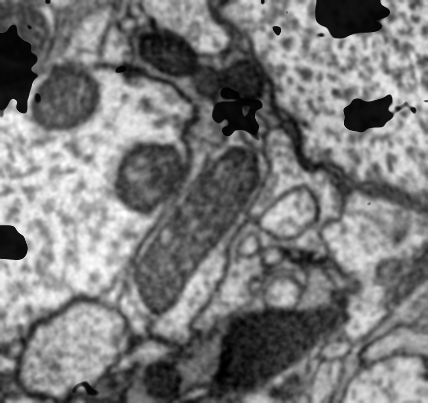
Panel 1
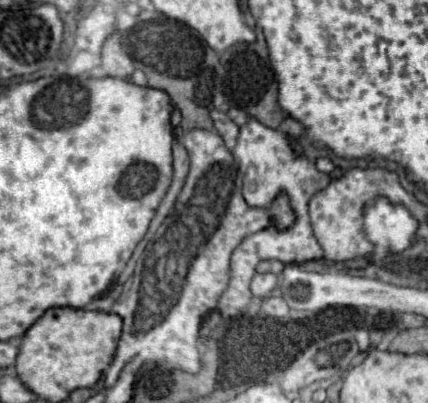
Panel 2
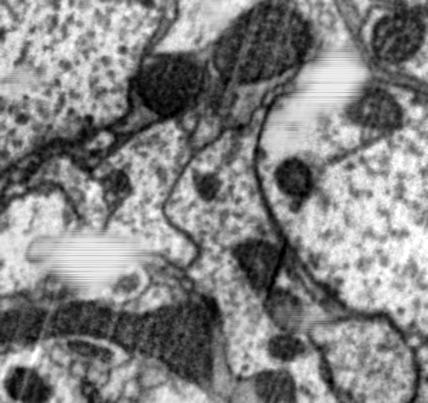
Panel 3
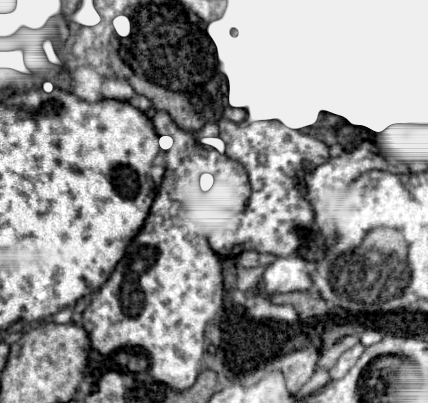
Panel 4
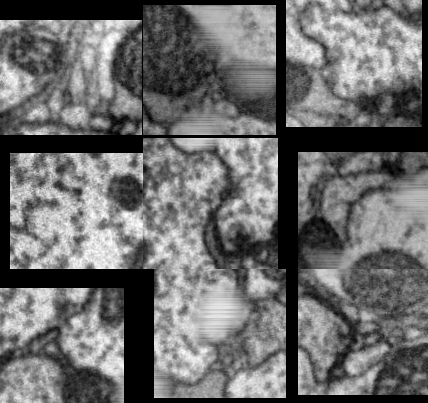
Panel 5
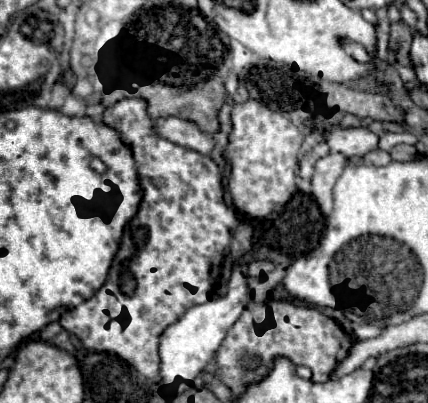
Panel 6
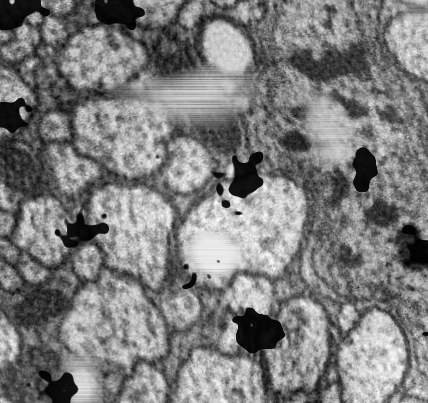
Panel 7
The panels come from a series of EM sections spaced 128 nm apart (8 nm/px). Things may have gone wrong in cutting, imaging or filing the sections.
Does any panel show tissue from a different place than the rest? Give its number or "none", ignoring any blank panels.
7

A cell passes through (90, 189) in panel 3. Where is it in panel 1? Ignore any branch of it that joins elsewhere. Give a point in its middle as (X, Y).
(374, 231)

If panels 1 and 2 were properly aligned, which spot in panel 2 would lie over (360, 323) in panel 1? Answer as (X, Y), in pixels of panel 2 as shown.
(355, 325)

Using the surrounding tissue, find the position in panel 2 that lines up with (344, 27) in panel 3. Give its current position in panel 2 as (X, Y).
(84, 28)

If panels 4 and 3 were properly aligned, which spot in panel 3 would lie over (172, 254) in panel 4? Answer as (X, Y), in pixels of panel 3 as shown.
(247, 253)

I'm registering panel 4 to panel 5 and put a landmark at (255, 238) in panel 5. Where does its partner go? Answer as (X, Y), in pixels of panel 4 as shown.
(252, 231)

